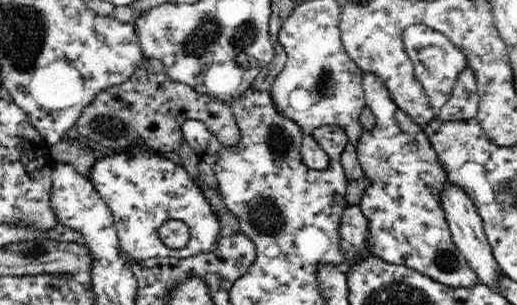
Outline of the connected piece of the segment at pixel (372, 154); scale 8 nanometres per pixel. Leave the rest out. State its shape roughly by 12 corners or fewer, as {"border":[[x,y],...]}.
{"border":[[384,79],[356,150],[373,256],[451,287],[480,278],[453,242],[448,177]]}

